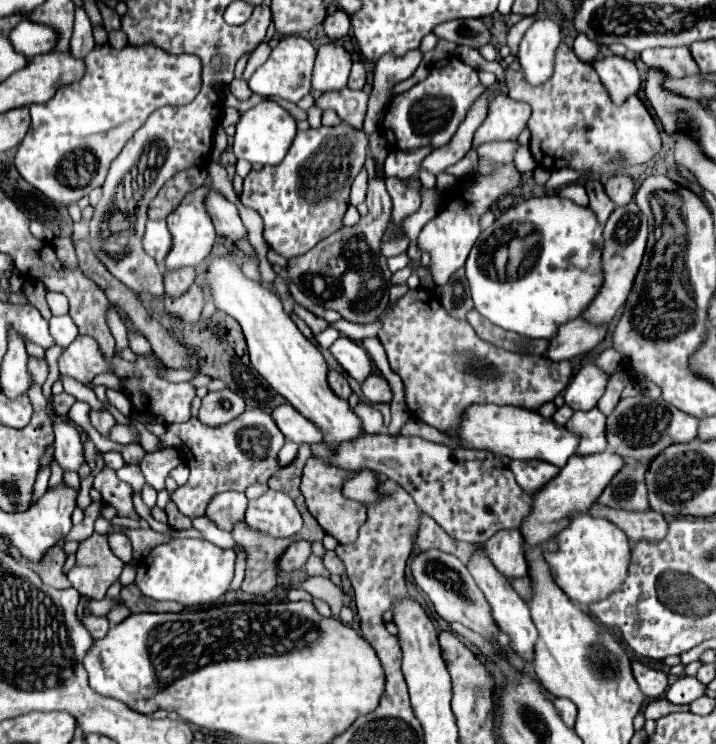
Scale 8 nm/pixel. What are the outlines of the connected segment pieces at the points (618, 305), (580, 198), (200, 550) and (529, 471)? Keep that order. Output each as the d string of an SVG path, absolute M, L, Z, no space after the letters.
M631 200L625 206L617 206L611 212L611 216L609 216L609 220L605 224L605 232L603 232L603 238L605 238L605 248L603 248L605 284L599 290L599 294L595 296L593 304L589 304L589 308L583 312L585 320L591 320L595 324L607 324L623 308L623 304L625 304L625 300L627 300L627 296L631 292L633 280L635 280L635 276L639 272L643 254L645 254L647 234L649 234L649 230L647 230L647 218L639 210L639 206L635 204L635 200Z
M571 184L571 186L561 188L561 190L559 190L559 196L571 198L573 202L577 202L577 204L581 204L581 206L587 206L587 204L589 204L587 192L585 192L585 188L583 188L581 184Z
M177 538L169 544L153 548L151 554L139 562L135 584L145 596L163 596L163 600L175 600L187 608L208 606L216 603L227 592L233 580L233 570L233 550L223 550L203 540Z
M511 460L509 468L513 470L517 484L531 496L535 496L535 492L539 492L543 484L547 484L551 478L555 478L555 474L559 474L557 466L547 464L543 460Z

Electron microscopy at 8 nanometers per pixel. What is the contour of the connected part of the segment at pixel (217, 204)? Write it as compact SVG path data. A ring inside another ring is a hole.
M213 188L211 192L207 194L207 210L211 214L211 220L215 224L215 230L217 230L217 236L225 238L227 242L235 244L239 240L247 240L247 230L239 218L239 212L237 212L237 206L227 202L221 194L217 194Z

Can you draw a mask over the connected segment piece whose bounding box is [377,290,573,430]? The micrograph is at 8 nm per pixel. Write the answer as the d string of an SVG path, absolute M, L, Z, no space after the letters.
M407 290L405 296L383 310L377 318L381 324L377 338L385 348L389 366L403 380L409 412L425 424L437 430L455 428L463 410L471 404L491 402L537 410L567 388L573 374L567 360L553 362L545 356L525 356L497 348L481 340L469 322L453 318L435 294L427 292L427 298L419 300L415 292L419 290Z

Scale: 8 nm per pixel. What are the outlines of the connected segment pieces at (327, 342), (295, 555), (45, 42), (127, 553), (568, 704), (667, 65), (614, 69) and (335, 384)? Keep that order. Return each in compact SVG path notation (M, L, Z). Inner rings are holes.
M327 328L325 332L317 334L315 338L317 338L317 342L319 342L319 346L321 346L321 348L329 348L329 346L337 340L337 336L341 336L341 332L339 332L339 330L335 330L335 328Z
M305 540L291 542L287 546L287 550L279 556L279 562L277 562L279 572L287 574L287 572L303 568L305 562L307 562L307 558L309 558L309 554L311 554L311 542L305 542Z
M23 18L9 32L9 42L13 44L15 52L23 54L27 60L53 50L55 40L57 40L57 34L53 32L53 28L43 26L43 24L35 24L27 18Z
M109 534L109 544L115 556L119 556L123 562L131 562L131 540L125 534Z
M555 698L555 700L553 700L553 706L555 706L557 714L561 716L561 720L563 720L569 728L573 728L573 724L575 724L575 716L577 716L577 708L575 708L575 704L573 704L571 700L567 700L567 698Z
M687 46L675 48L649 48L639 54L649 70L659 70L667 78L683 78L699 74L699 68Z
M605 56L595 62L595 72L601 84L609 92L613 104L625 104L629 96L635 96L641 88L641 76L633 62L623 56Z
M329 370L329 386L333 388L333 392L339 398L349 398L349 394L351 394L351 388L349 388L347 378L343 374L339 374L337 370Z

